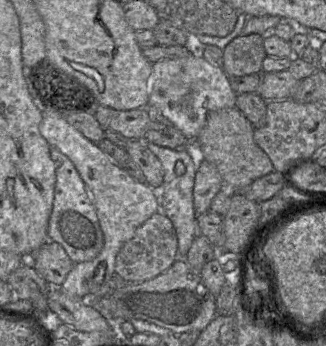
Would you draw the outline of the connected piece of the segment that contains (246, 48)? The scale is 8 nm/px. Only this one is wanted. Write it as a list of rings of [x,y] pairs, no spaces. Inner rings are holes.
[[[238,35],[223,49],[222,68],[228,77],[261,74],[266,57],[264,36]]]

